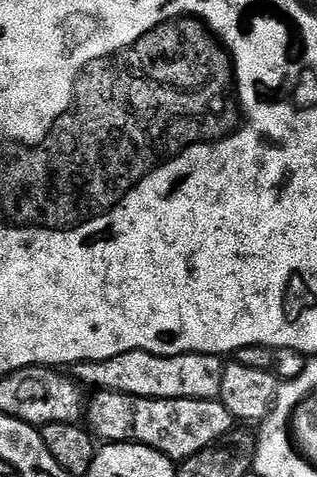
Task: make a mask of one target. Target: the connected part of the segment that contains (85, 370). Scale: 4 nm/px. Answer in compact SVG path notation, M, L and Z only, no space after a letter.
M124 352L112 360L75 362L72 374L83 387L111 390L141 398L217 399L222 392L224 362L217 354L156 356L148 352Z

